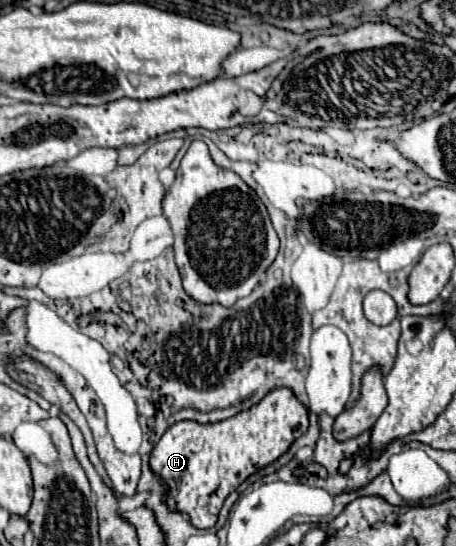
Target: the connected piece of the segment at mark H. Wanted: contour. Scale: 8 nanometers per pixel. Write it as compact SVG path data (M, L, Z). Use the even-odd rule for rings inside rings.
M274 388L270 390L258 404L254 404L248 410L238 412L232 418L214 422L214 424L200 424L194 420L182 420L172 424L160 442L154 446L152 456L150 456L150 468L168 484L172 492L186 492L186 494L196 494L200 492L202 498L210 496L216 492L220 486L240 486L250 474L254 474L258 468L268 466L270 462L278 460L290 444L300 438L308 430L308 410L306 406L294 396L290 388Z

